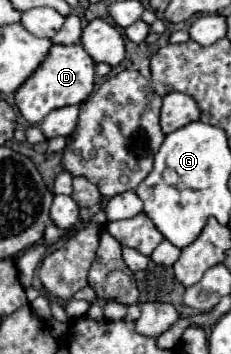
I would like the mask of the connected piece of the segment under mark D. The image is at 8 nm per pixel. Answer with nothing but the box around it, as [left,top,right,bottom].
[16,45,96,125]

